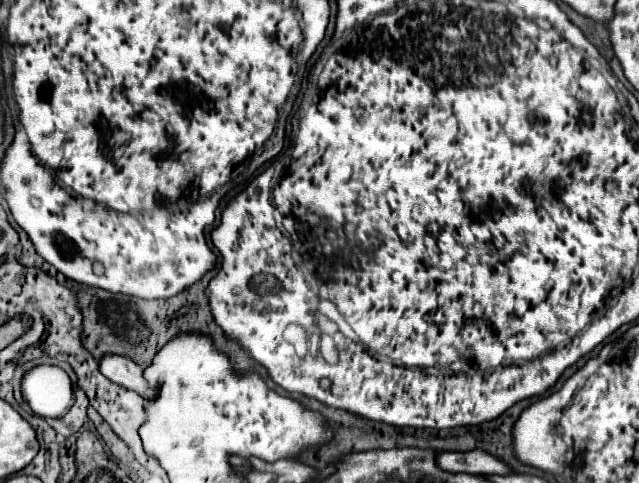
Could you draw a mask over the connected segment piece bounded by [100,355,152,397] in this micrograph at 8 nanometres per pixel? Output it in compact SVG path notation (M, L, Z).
M104 355L100 359L100 373L104 377L108 377L110 381L124 385L126 389L134 389L140 391L142 397L150 397L150 389L148 383L142 377L142 369L130 361L128 357L120 357L120 355Z

